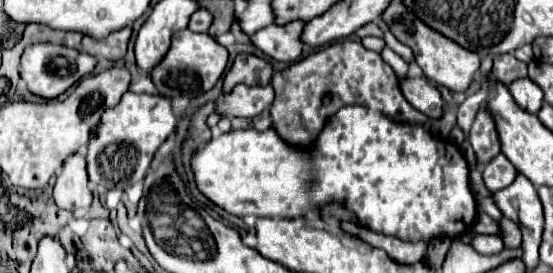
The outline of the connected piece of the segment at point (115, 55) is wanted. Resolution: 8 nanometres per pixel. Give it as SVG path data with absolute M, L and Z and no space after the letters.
M124 27L122 31L114 31L114 35L108 35L106 39L90 39L84 37L82 39L82 51L98 57L98 59L110 59L110 61L118 61L126 55L126 45L130 39L132 29Z

